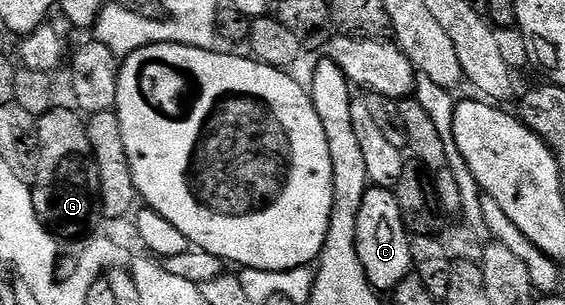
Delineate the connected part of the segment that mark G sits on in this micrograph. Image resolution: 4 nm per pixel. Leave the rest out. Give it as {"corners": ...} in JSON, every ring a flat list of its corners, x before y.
{"corners":[[93,152,68,153,61,156,51,168,50,177,35,196,35,213,44,228,56,238,62,236,83,236,95,228,95,223,100,223,101,209,99,207,99,167,93,158]]}

